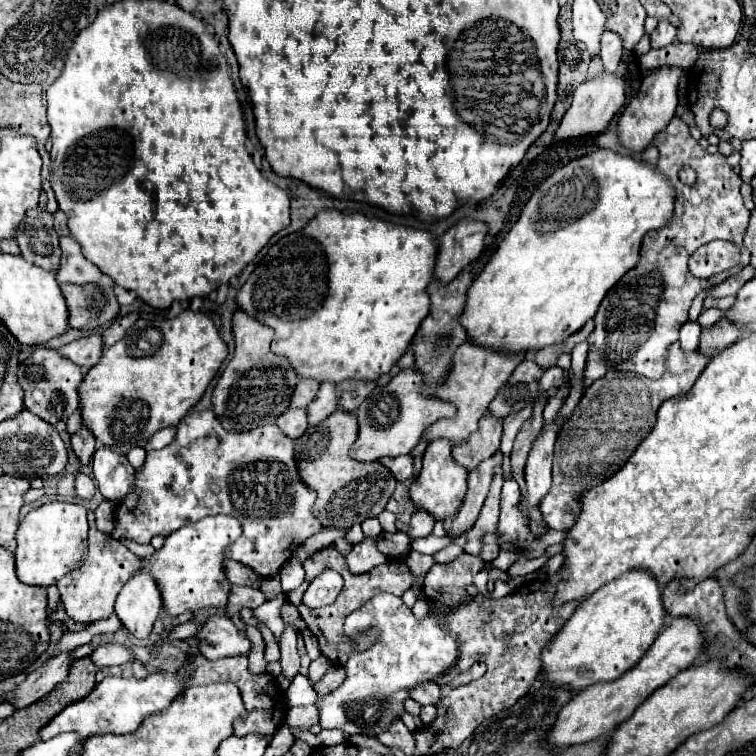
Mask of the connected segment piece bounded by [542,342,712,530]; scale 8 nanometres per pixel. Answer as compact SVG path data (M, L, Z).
M674 342L668 352L668 372L664 380L648 380L632 372L610 372L584 392L556 440L554 484L542 498L542 516L548 528L568 530L572 526L568 510L574 498L580 496L584 488L594 488L596 484L608 480L626 464L638 448L638 442L650 434L660 404L668 398L686 394L710 360L712 356L702 354L700 348L684 352L680 342Z

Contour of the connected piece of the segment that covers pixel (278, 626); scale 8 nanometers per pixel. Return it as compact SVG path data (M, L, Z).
M281 593L275 599L265 602L263 608L254 610L256 618L272 630L276 642L280 642L280 636L284 632L284 624L282 624L282 618L280 618L280 608L282 608L284 602L286 602L286 598L284 598L284 593Z

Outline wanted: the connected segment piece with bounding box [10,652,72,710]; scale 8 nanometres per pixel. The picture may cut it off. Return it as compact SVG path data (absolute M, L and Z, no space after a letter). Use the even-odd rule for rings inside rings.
M62 652L56 658L50 658L44 666L40 666L36 672L28 674L28 678L24 682L20 682L14 690L14 698L10 700L10 704L20 710L30 706L32 702L40 700L42 696L46 696L56 684L64 682L64 678L68 676L68 668L72 664L70 652Z

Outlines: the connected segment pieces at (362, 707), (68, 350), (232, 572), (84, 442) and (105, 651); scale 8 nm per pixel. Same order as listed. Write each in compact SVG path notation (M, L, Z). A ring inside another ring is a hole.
M378 594L376 598L366 602L362 610L356 610L354 614L350 614L346 618L344 632L352 640L354 634L364 634L372 626L380 628L378 642L366 652L358 652L358 650L352 652L352 656L346 664L346 672L348 672L346 680L328 696L316 698L316 708L318 708L318 718L320 718L322 728L338 728L350 736L352 734L378 736L380 732L388 730L388 726L394 720L398 720L398 714L402 712L402 702L408 698L408 690L412 690L412 686L416 686L418 682L426 682L426 680L446 674L446 670L450 670L454 666L454 662L458 660L456 640L452 634L448 634L448 630L444 630L440 626L438 618L428 614L422 622L416 620L412 610L404 606L402 598L398 598L394 594Z
M92 334L92 336L86 336L86 338L80 338L80 340L74 340L62 348L58 348L58 354L68 358L70 362L74 362L76 366L82 366L82 368L92 368L100 356L102 356L102 338L100 334Z
M224 560L224 572L226 572L226 578L238 586L260 586L264 582L264 578L256 576L252 570L244 568L234 560Z
M82 428L78 434L72 436L70 444L72 444L72 450L74 450L76 458L80 460L80 464L88 466L92 456L94 456L94 452L96 452L96 440L92 438L92 434L88 434L88 430Z
M110 642L110 644L104 644L104 646L98 646L94 652L92 652L92 662L96 666L114 666L114 664L126 664L126 662L134 662L136 656L130 648L122 646L122 644L116 644L116 642Z

